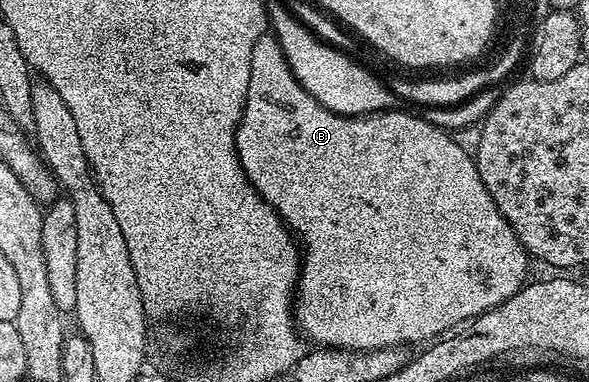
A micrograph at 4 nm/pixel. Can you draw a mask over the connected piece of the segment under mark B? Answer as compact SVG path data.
M271 33L257 37L257 45L253 45L253 61L249 61L249 69L251 70L249 73L249 93L245 97L245 109L243 110L241 121L239 122L239 128L235 134L235 148L239 154L241 169L245 173L247 180L253 185L255 192L257 192L257 194L260 195L281 218L283 218L287 228L290 229L292 235L294 235L296 240L301 244L301 270L299 272L299 286L293 304L293 318L297 324L298 330L302 332L306 338L308 335L308 337L315 342L312 344L318 345L323 349L350 349L352 351L376 351L382 347L403 347L404 345L408 345L407 343L419 343L418 345L423 345L428 341L434 340L436 337L442 337L448 334L452 329L458 328L460 325L475 319L478 315L501 305L505 301L509 301L515 293L522 290L524 282L528 278L527 263L529 264L529 256L527 250L521 245L521 241L513 233L509 221L505 221L501 209L497 209L493 197L489 197L489 189L485 189L485 181L481 181L481 177L477 173L477 165L475 164L472 152L468 150L468 148L466 151L466 149L454 139L454 137L456 137L454 134L448 133L440 127L435 127L422 114L410 115L409 112L397 111L398 109L390 109L378 114L357 115L354 117L349 115L338 115L337 112L333 112L326 108L325 105L317 102L317 100L299 84L298 80L294 77L294 73L292 73L290 69L290 65L287 64L286 57L284 57L282 53L281 45Z

